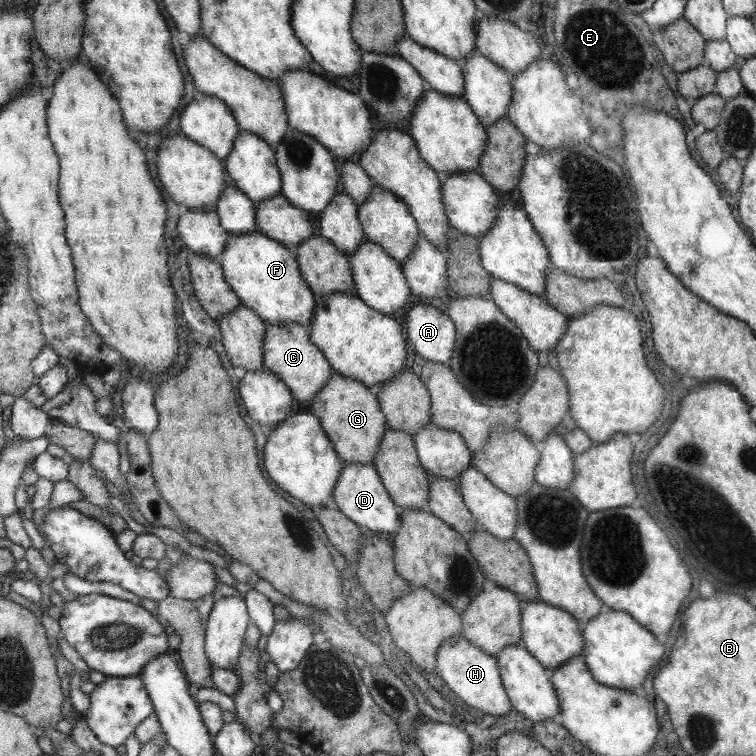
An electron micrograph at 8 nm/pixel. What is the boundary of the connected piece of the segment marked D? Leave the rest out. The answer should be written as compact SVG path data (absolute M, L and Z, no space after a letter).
M344 462L339 473L338 484L335 484L332 506L341 511L355 524L367 528L376 534L390 538L402 528L402 518L395 511L395 503L389 492L382 485L381 476L375 471L373 464L347 464Z

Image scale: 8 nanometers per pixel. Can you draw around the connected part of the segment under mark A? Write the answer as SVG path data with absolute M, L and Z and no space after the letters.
M417 301L415 306L402 316L402 320L413 353L417 352L425 361L449 364L454 356L458 334L448 315L430 304Z

